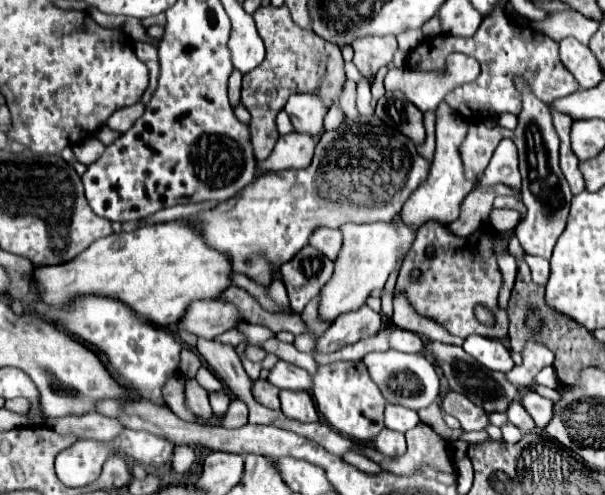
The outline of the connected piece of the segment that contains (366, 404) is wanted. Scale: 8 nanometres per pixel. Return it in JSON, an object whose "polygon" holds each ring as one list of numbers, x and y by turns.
{"polygon":[[335,362,329,366,319,366,313,376,313,398,317,402,323,418,341,432,343,436,357,442,371,442,383,426,385,398,381,396,377,384,369,380,369,372,361,362]]}

